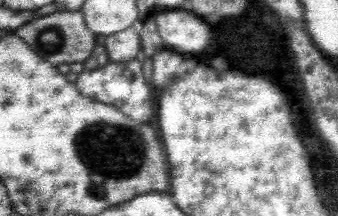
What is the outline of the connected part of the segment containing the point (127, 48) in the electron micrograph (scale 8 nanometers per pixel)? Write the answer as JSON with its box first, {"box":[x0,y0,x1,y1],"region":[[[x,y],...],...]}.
{"box":[103,25,141,63],"region":[[[138,25],[107,36],[103,47],[110,62],[125,63],[141,58],[141,40]]]}

